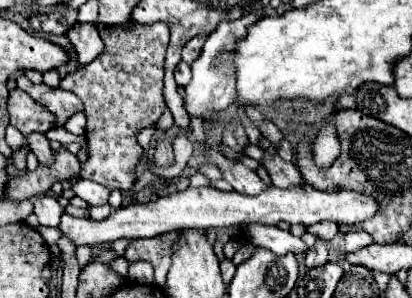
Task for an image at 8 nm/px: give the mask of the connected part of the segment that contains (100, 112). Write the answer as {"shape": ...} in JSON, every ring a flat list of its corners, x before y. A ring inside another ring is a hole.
{"shape":[[128,22,120,26,104,26,100,28,100,36,104,40,104,52,90,64,60,80,60,88,74,92,82,100,88,118,86,140,90,158,82,164,80,176,110,190,120,188,128,192,134,184,134,168,144,152,138,146,136,136,140,130,152,128,168,108,162,86,170,30,164,22,152,26]]}

